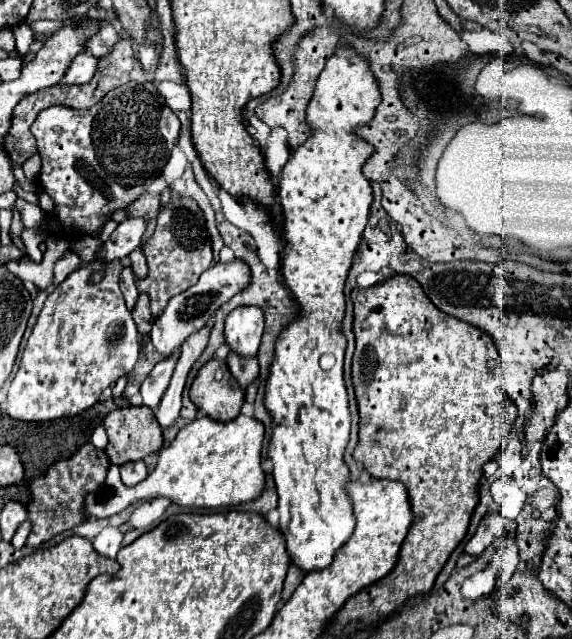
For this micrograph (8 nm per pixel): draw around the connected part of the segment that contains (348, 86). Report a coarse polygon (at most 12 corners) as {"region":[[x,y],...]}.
{"region":[[331,56],[277,186],[297,316],[265,384],[291,562],[327,568],[345,492],[345,280],[381,102]]}

